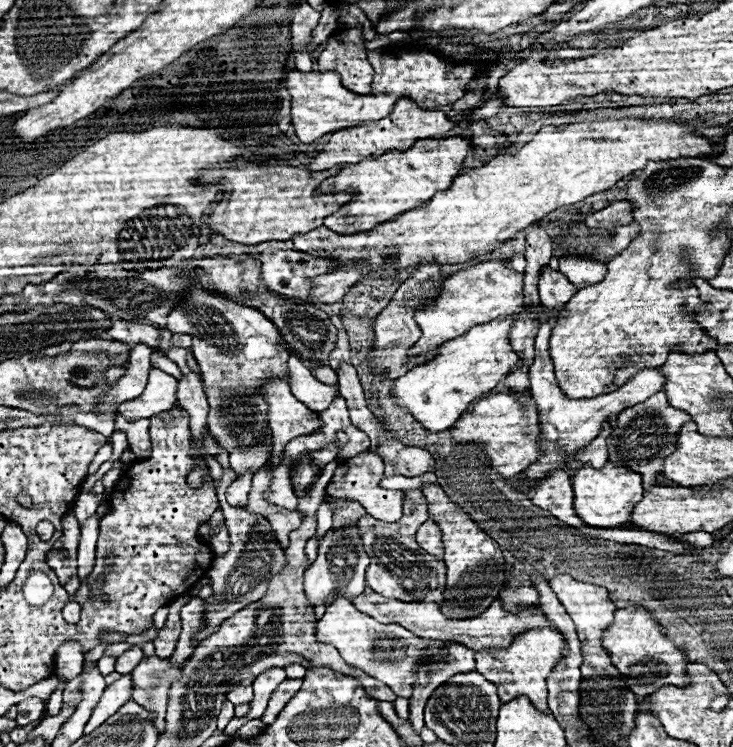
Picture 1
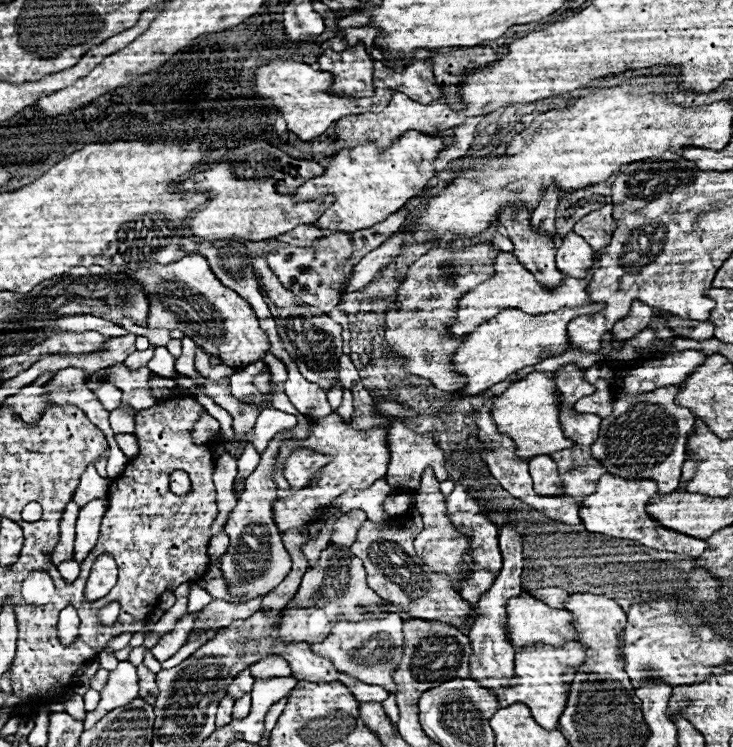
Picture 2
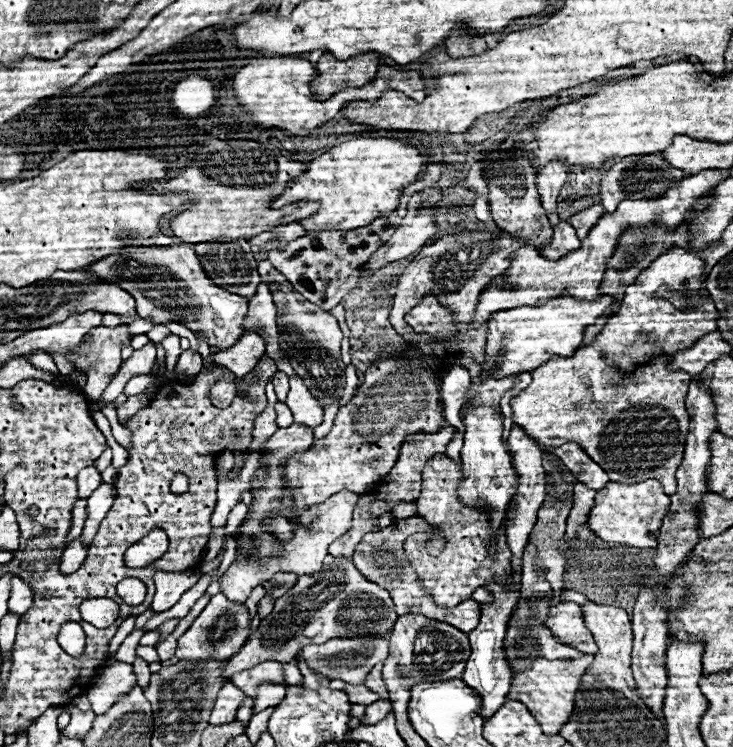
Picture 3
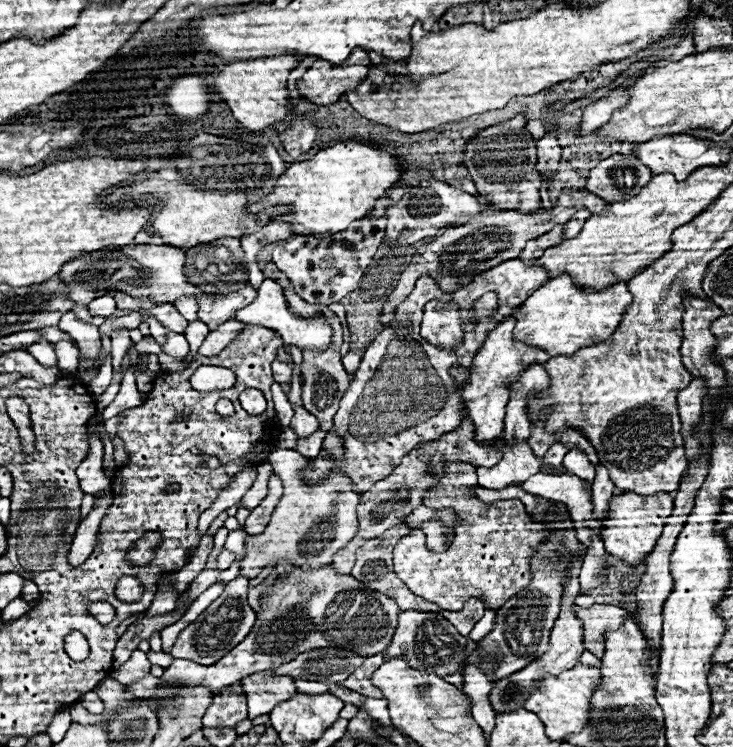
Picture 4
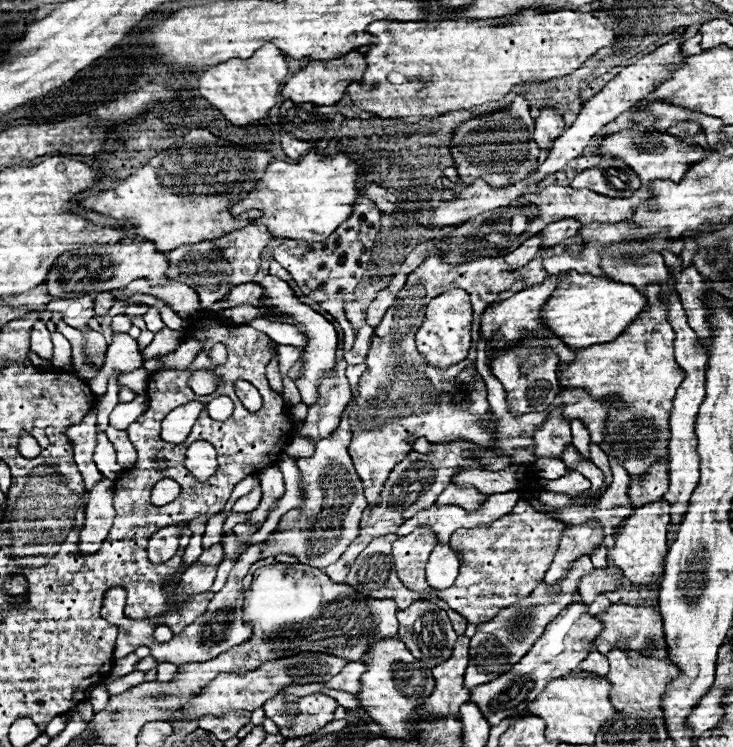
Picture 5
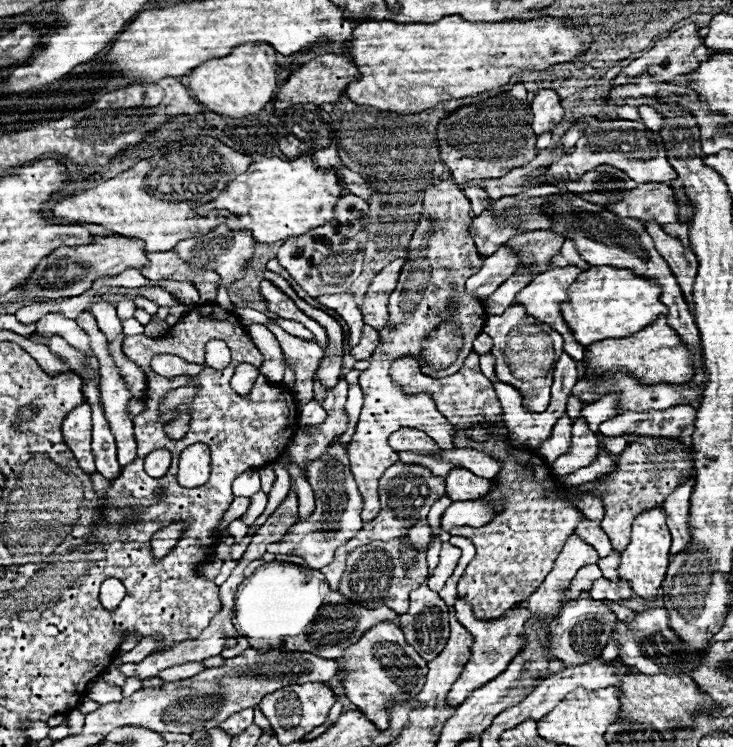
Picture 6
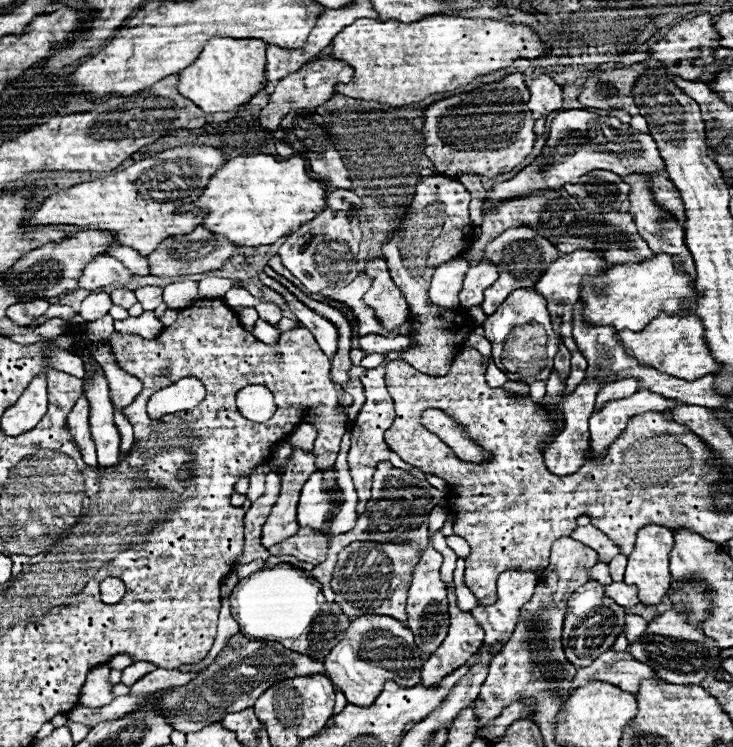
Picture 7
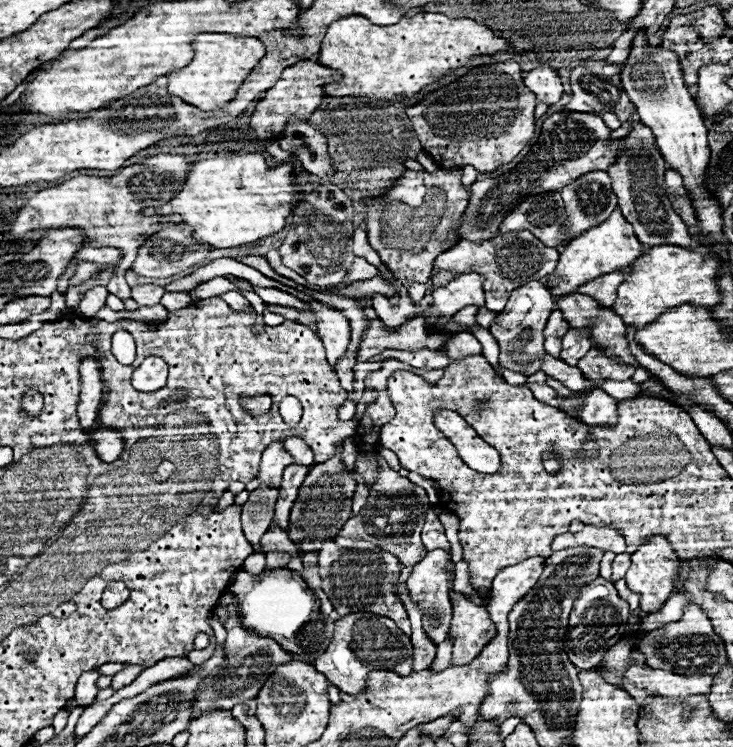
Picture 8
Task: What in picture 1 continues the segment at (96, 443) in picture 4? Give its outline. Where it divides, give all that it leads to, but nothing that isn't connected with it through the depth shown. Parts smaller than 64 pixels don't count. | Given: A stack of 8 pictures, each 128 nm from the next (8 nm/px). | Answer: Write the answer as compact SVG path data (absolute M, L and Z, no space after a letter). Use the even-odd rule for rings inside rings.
M108 442L108 444L104 444L104 446L98 450L98 454L94 456L94 460L92 460L92 464L90 464L88 474L94 474L94 472L100 468L100 464L104 464L106 460L110 460L110 456L112 456L112 444ZM80 492L74 500L74 514L78 518L78 522L86 520L88 516L92 516L92 512L96 512L96 508L104 502L104 494L94 494L94 492Z

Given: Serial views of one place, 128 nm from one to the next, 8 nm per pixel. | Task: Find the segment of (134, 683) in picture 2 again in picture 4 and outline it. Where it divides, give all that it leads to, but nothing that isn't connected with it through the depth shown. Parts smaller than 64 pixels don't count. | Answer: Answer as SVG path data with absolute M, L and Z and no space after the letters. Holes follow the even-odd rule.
M86 692L86 694L80 698L80 704L82 704L90 714L102 714L102 710L104 710L100 698L98 698L94 692Z

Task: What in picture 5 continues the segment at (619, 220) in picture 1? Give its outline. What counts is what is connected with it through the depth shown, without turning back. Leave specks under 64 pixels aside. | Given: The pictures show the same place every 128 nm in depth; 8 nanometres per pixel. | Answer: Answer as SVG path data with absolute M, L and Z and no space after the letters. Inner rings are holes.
M558 220L556 224L550 224L548 228L544 228L542 232L538 232L536 236L540 236L542 238L542 250L544 248L552 248L552 246L556 246L558 242L562 242L562 240L566 240L566 238L572 238L572 236L576 236L576 232L578 232L578 228L580 228L582 224L578 222L578 220Z

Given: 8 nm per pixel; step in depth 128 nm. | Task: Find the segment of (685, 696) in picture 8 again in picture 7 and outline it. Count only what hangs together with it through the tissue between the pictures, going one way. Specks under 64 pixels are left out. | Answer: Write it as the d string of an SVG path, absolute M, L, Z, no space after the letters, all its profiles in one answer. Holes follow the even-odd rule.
M608 650L604 652L604 656L598 656L590 666L580 668L576 672L574 688L592 680L602 680L602 682L620 686L624 692L638 694L640 682L648 678L658 680L658 674L646 664L638 662L630 652Z

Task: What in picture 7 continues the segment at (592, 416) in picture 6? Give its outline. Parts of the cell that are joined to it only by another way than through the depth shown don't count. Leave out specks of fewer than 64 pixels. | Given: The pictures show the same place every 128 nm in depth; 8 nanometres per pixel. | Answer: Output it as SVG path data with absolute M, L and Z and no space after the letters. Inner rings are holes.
M624 378L624 380L616 380L608 386L604 386L598 396L596 396L596 410L600 410L604 406L604 402L608 400L622 400L632 396L638 390L638 380L636 378Z

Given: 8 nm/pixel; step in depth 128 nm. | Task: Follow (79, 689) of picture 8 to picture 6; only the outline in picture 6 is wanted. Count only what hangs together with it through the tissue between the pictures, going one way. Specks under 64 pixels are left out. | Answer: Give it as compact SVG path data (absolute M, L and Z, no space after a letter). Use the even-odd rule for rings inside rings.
M98 678L92 684L88 684L86 697L99 704L105 704L122 700L122 692L118 686L112 686L112 684L104 682L102 678Z

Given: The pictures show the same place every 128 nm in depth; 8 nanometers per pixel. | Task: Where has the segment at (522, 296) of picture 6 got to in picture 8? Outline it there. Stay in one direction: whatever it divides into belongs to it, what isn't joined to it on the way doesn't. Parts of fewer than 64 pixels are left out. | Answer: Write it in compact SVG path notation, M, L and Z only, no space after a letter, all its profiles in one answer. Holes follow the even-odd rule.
M616 208L606 222L582 232L580 236L568 242L568 246L560 254L556 270L546 280L548 280L548 286L552 288L554 298L564 296L564 292L576 292L578 286L588 280L594 280L602 274L610 274L618 268L632 264L642 252L644 252L642 242L636 238L630 222L626 222L620 208Z

